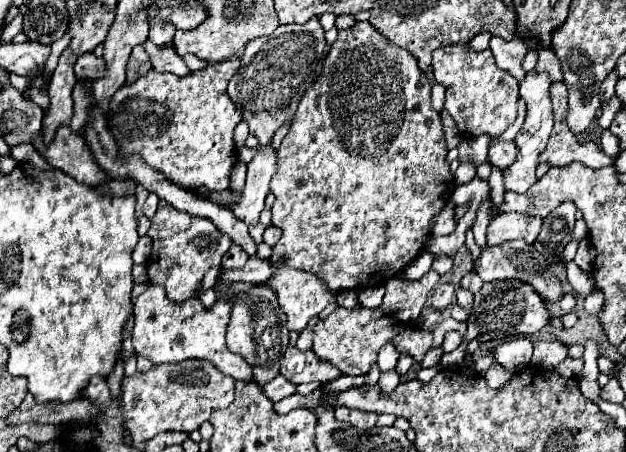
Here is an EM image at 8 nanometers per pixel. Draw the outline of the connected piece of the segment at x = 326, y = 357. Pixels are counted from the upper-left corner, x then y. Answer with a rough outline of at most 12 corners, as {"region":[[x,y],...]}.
{"region":[[337,308],[313,328],[313,352],[365,376],[380,349],[421,362],[431,330],[377,308]]}

